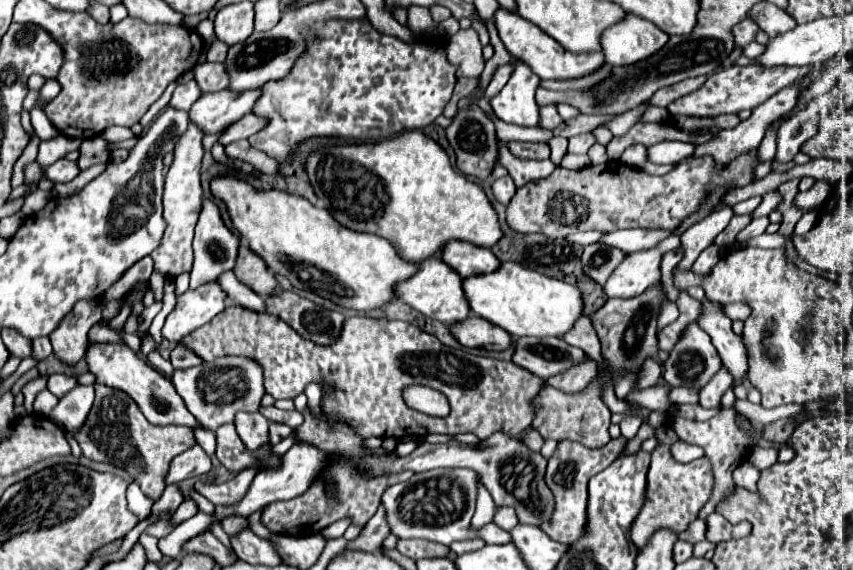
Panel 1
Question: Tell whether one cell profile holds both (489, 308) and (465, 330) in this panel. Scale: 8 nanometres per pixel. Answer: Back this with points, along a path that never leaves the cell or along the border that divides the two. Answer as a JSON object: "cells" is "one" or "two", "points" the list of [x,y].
{"cells":"two","points":[[471,314],[484,318],[490,322],[490,325],[495,325],[498,329],[503,329],[514,339]]}

